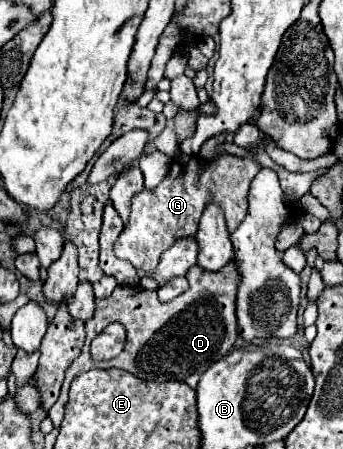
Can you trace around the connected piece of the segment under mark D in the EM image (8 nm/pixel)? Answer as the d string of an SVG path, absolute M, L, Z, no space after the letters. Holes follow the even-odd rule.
M229 261L221 271L209 273L199 265L187 271L189 289L175 297L169 303L161 303L156 291L143 291L139 287L115 287L111 297L95 301L95 315L85 323L87 339L81 355L71 363L65 373L61 395L55 405L49 409L49 417L55 427L61 425L69 385L75 375L81 375L91 369L125 369L145 381L185 381L189 375L201 375L211 363L221 359L233 349L233 343L239 337L237 315L235 315L235 295L239 287L237 263ZM119 321L127 331L127 343L119 357L111 361L93 361L89 345L97 333L101 333L109 323Z

